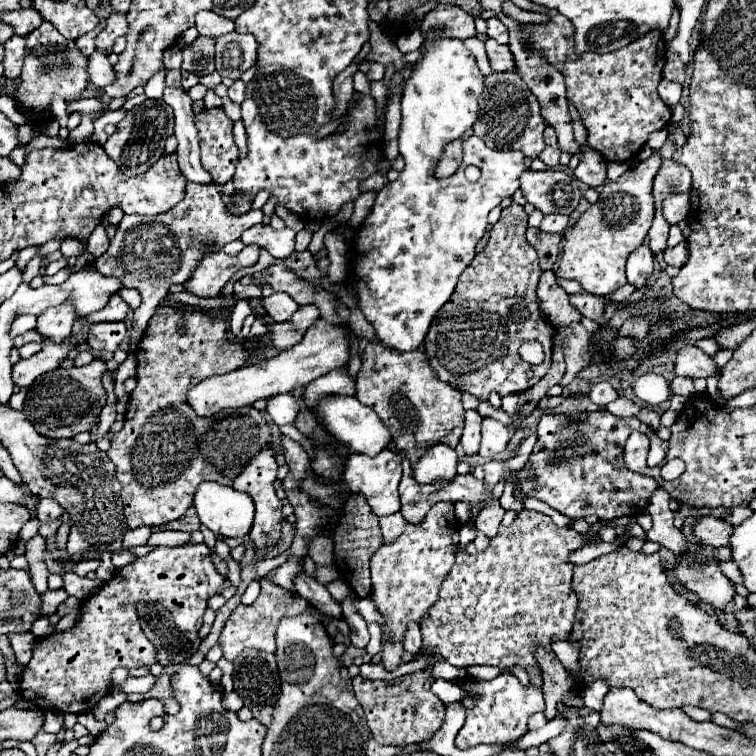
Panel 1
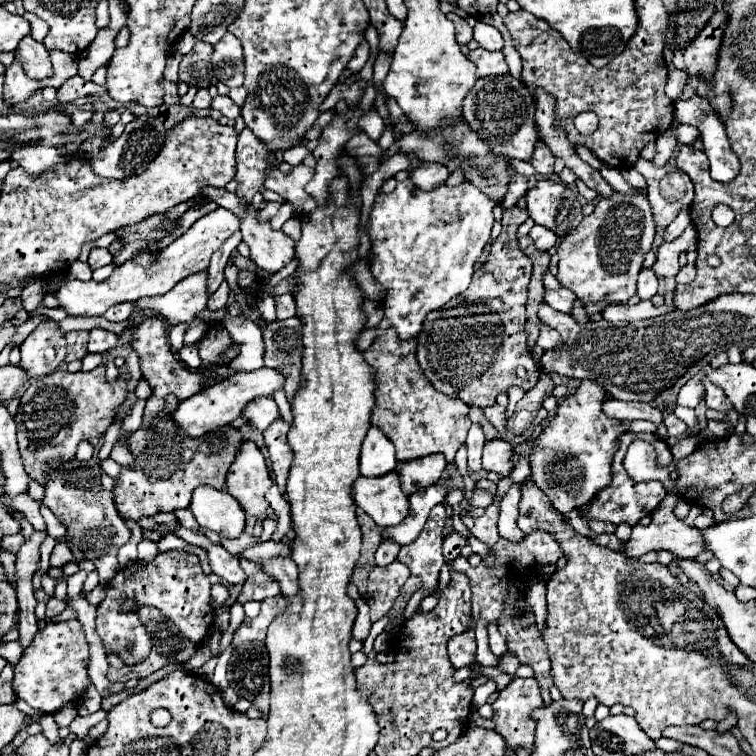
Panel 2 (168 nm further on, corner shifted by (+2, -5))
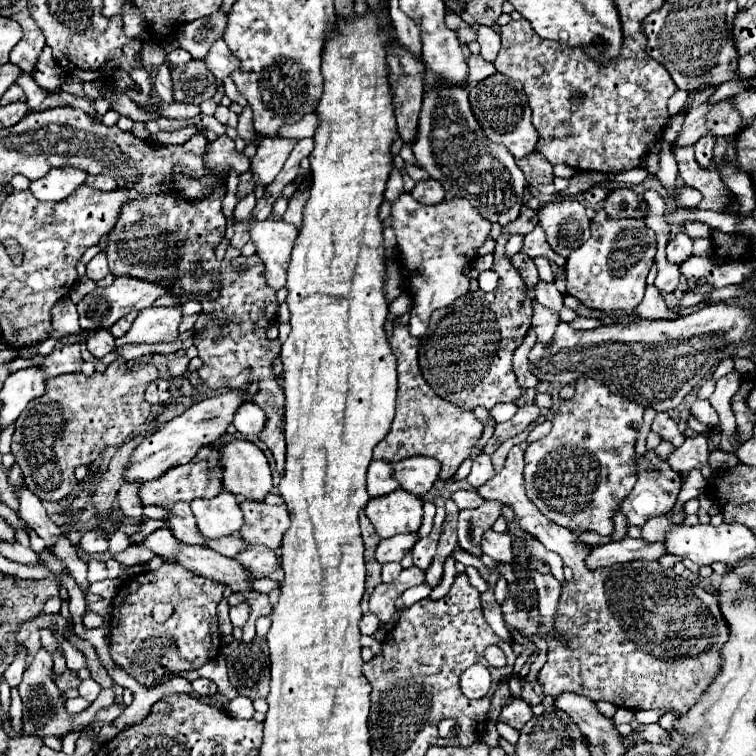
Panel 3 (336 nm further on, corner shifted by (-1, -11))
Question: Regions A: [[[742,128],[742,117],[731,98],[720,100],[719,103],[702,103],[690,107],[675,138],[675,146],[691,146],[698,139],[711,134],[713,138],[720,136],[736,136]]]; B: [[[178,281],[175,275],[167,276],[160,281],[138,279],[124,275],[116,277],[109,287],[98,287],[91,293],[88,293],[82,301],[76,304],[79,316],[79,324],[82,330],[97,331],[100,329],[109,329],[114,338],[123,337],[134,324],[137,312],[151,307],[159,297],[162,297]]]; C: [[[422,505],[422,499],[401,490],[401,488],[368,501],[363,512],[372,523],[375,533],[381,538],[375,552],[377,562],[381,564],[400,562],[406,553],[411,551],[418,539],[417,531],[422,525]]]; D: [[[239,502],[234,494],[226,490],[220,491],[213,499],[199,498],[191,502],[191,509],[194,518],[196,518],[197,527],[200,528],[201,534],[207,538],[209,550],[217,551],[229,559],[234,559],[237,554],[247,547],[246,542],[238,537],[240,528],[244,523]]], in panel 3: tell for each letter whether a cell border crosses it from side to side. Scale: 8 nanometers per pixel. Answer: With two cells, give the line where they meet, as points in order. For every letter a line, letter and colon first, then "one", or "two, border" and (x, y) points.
A: one
B: two, border (136, 312), (131, 310), (109, 329)
C: two, border (416, 532), (400, 532), (381, 539)
D: two, border (237, 535), (235, 533), (207, 539)

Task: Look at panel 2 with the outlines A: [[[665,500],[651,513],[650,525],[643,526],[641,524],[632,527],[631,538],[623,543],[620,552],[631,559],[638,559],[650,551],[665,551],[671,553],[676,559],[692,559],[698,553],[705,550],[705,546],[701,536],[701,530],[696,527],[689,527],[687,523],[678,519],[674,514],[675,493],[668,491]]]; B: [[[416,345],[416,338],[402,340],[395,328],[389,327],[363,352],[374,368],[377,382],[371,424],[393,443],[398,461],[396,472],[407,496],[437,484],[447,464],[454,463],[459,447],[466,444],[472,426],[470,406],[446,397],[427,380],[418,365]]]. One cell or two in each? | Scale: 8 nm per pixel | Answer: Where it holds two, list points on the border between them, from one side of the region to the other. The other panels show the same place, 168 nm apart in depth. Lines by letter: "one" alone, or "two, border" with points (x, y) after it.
A: one
B: two, border (398, 462), (439, 452), (447, 463)

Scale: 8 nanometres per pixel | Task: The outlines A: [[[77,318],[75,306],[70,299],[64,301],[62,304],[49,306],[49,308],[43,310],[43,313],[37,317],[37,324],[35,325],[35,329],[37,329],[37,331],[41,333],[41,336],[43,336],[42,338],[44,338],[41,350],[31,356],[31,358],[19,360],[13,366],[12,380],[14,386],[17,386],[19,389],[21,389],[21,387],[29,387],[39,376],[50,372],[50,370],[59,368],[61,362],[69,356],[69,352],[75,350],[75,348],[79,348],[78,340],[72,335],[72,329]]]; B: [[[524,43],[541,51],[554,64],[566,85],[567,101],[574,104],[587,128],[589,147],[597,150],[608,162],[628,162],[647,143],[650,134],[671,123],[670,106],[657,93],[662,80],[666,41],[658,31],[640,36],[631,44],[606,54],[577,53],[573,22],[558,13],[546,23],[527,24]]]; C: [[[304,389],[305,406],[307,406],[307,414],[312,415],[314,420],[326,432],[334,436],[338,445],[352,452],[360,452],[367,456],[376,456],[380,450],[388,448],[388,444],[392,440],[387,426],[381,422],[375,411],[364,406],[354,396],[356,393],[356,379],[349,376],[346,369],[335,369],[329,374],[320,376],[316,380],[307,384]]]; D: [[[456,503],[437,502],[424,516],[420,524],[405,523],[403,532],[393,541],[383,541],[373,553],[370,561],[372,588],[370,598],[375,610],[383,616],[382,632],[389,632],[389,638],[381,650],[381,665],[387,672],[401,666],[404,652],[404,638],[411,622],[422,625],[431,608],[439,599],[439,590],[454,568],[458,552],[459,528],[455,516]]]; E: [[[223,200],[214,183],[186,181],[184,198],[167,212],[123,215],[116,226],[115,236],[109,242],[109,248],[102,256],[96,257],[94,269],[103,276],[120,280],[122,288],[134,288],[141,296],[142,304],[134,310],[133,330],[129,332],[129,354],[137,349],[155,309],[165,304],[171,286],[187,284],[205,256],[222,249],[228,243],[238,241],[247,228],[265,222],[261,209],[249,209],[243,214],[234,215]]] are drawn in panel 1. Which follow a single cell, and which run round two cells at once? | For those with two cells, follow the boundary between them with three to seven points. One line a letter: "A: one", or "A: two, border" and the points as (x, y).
A: two, border (71, 335), (69, 334), (59, 340), (44, 339)
B: one
C: two, border (353, 395), (322, 394), (307, 406)
D: one
E: one

